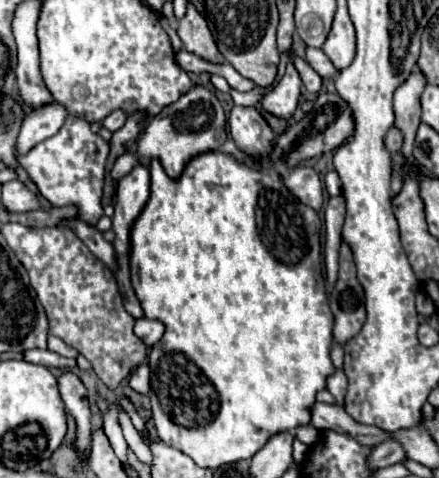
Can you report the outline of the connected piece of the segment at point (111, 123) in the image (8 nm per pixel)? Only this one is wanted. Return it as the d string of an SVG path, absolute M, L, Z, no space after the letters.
M112 111L104 121L102 121L102 127L106 127L108 131L118 131L122 125L126 123L126 113L124 111Z

